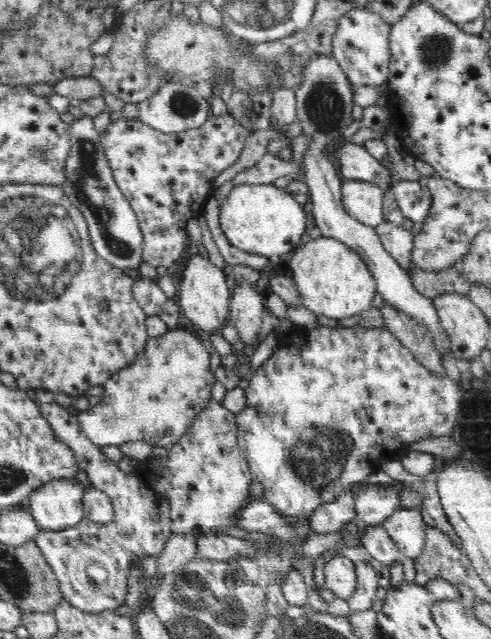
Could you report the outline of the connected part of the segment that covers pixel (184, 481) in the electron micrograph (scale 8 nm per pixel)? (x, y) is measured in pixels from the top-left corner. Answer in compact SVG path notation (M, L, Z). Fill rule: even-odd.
M209 397L207 405L199 409L179 435L171 448L167 450L165 459L147 457L135 461L133 471L125 473L119 463L113 463L109 455L103 453L101 445L95 445L81 430L77 416L70 415L66 407L53 401L40 405L41 415L47 420L55 439L67 449L71 450L71 457L75 458L75 466L89 487L103 491L112 502L114 517L108 524L95 524L83 521L73 527L63 528L61 531L40 531L34 539L41 551L51 564L60 581L60 588L64 599L83 611L101 611L104 608L124 609L129 591L129 577L135 565L149 555L156 557L163 551L171 536L185 536L198 538L202 535L217 534L225 531L227 527L241 527L242 511L249 503L251 497L251 481L254 479L247 460L243 459L242 449L237 443L237 424L235 413L227 409L222 402ZM97 563L105 569L107 577L102 583L97 583L85 571L88 565Z

